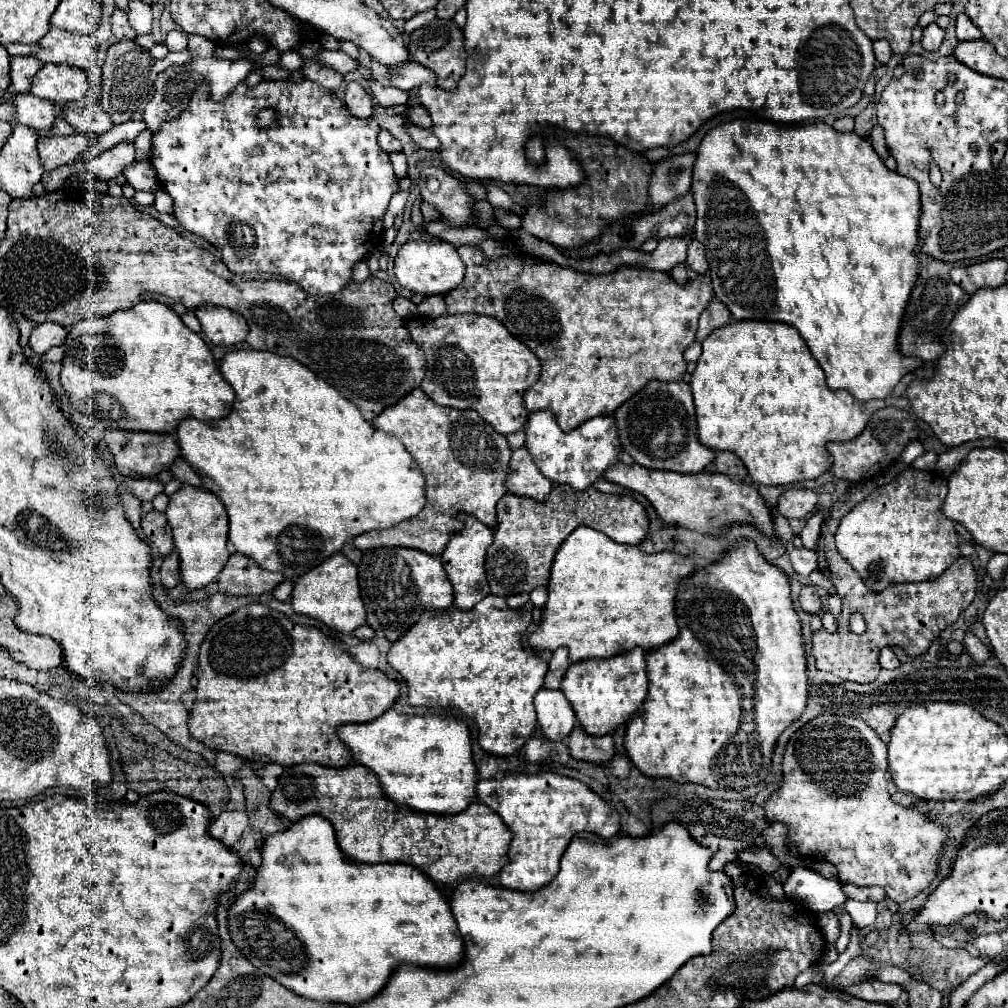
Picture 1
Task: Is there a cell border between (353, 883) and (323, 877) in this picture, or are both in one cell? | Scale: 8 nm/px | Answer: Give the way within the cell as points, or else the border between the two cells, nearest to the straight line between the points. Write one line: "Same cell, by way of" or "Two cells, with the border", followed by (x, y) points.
Same cell, by way of (341, 875)

